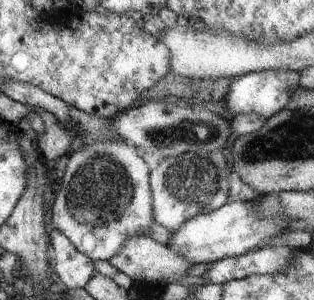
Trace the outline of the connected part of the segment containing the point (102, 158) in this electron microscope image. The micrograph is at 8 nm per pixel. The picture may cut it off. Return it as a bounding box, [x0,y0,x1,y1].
[47,140,154,260]

